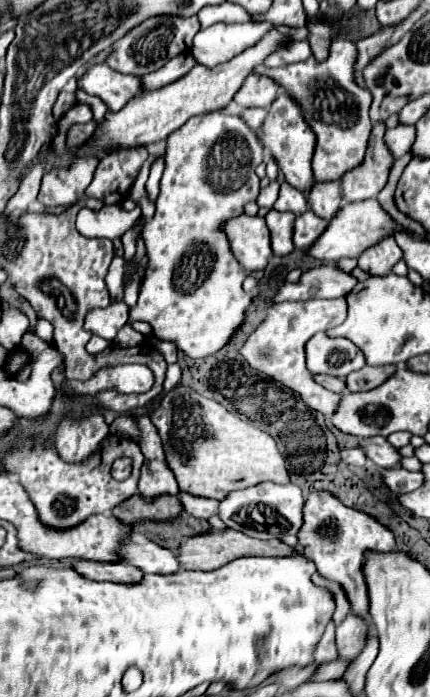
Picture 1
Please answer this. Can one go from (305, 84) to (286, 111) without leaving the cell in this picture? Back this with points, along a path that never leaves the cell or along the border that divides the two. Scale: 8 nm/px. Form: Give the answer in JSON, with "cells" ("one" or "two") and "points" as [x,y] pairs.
{"cells":"two","points":[[280,88],[287,92],[287,95],[295,101],[296,106],[300,107],[304,120],[316,135],[316,145],[312,158],[312,172],[315,181]]}

